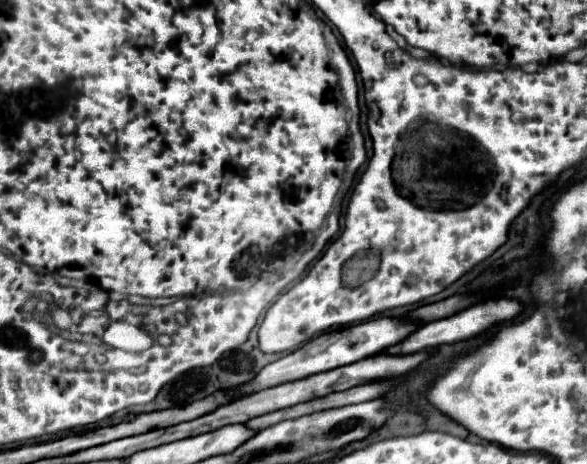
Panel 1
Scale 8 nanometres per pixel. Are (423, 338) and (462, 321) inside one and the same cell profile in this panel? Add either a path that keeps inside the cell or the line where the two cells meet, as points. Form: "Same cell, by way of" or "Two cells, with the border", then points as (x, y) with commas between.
Same cell, by way of (431, 331)

